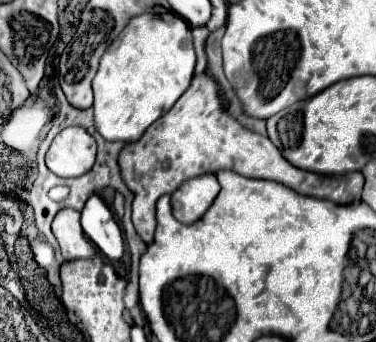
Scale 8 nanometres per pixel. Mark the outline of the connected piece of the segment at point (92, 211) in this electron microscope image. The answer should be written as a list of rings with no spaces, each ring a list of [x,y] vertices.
[[[91,195],[85,203],[85,209],[81,211],[81,227],[85,235],[99,247],[101,253],[105,253],[110,261],[117,261],[123,257],[125,243],[123,233],[119,231],[117,221],[113,219],[113,213],[103,203],[101,197]]]

